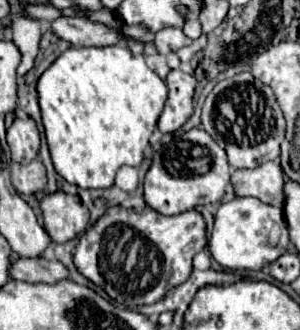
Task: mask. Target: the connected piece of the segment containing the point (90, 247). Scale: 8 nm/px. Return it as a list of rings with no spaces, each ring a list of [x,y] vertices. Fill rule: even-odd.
[[[111,208],[79,240],[75,266],[95,286],[103,288],[123,306],[137,308],[161,300],[169,290],[183,284],[191,274],[193,256],[207,244],[205,220],[197,210],[177,216],[163,216],[151,208],[135,212],[131,208]],[[147,234],[155,234],[155,244]]]

